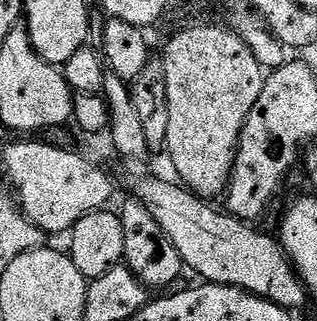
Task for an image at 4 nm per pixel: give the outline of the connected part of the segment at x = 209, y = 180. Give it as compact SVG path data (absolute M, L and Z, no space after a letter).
M197 25L175 34L163 52L163 60L167 71L167 103L171 111L167 126L167 157L173 160L173 169L181 176L180 184L190 193L196 193L202 199L213 199L209 197L217 197L220 193L222 196L229 188L245 120L265 86L266 70L245 46L242 36L237 34L236 37L231 30L220 29L217 25Z

